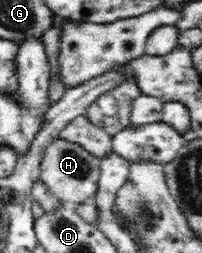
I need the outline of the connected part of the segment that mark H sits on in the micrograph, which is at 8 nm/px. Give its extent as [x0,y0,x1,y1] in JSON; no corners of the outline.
[39,137,100,205]

